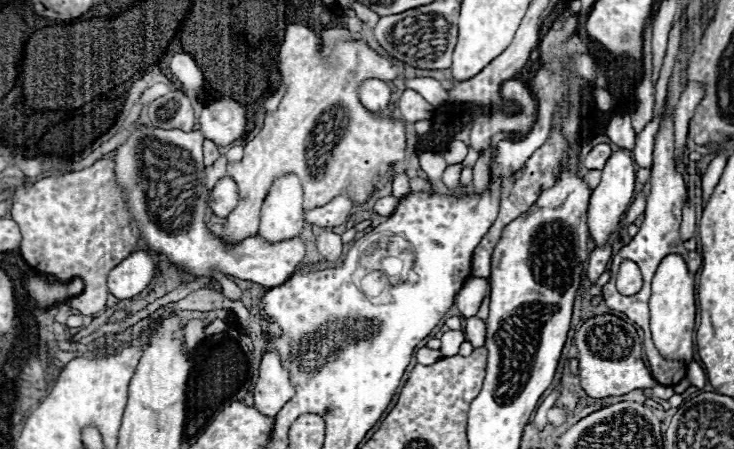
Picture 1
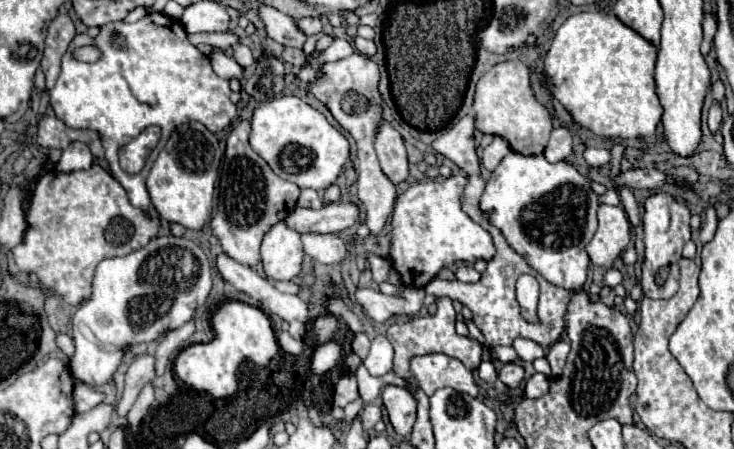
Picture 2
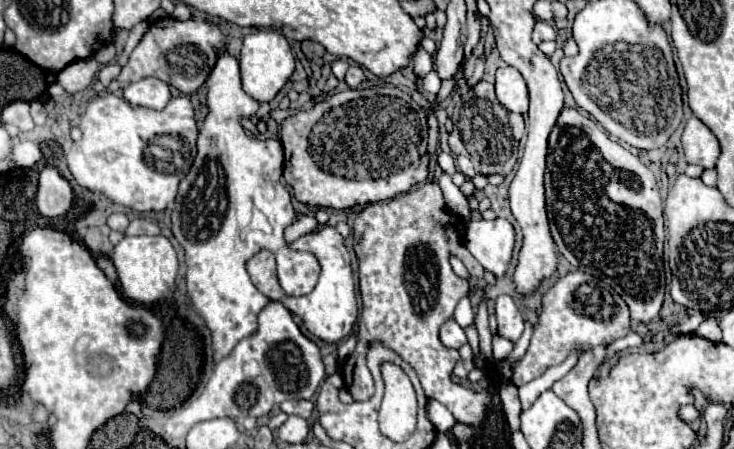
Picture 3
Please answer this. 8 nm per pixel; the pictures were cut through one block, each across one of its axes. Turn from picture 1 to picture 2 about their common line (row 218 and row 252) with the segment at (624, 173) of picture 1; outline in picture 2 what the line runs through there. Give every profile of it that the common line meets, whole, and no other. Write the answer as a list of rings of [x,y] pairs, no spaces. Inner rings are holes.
[[[598,206],[598,230],[588,244],[590,262],[610,268],[630,242],[630,222],[622,206]]]

